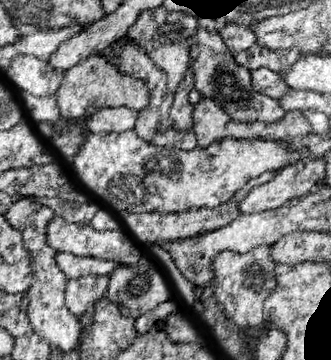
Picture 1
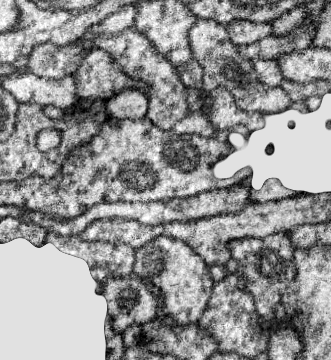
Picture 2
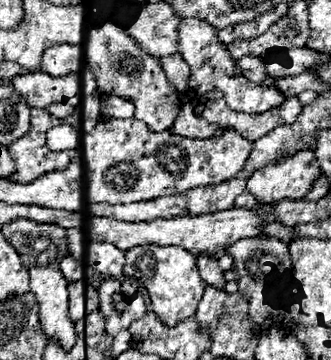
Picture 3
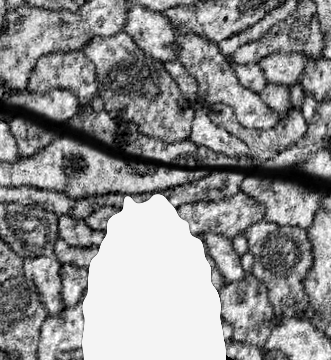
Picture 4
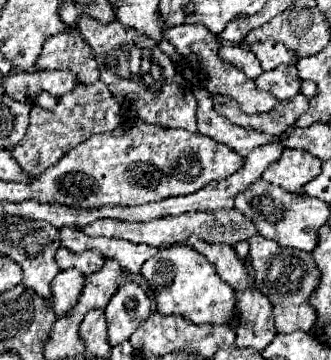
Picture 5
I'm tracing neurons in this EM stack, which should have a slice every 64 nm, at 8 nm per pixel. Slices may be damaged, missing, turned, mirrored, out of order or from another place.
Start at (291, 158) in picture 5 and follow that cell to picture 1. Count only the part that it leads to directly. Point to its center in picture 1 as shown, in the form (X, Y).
(300, 180)

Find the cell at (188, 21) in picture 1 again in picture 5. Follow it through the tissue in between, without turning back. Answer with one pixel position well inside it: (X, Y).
(135, 6)

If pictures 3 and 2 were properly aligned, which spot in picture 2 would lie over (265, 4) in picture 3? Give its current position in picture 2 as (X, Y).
(273, 4)

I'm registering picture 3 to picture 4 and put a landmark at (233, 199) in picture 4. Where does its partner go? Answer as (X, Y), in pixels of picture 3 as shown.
(223, 214)

